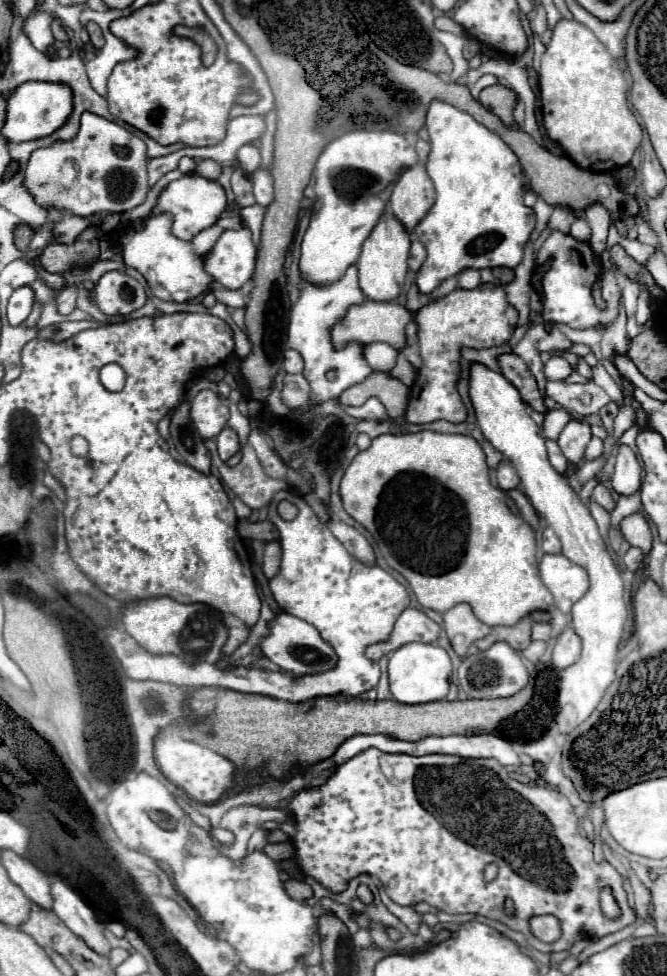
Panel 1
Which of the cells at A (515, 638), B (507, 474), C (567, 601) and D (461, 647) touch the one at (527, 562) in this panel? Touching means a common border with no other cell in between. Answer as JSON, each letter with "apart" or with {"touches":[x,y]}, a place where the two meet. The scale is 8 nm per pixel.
{"A":{"touches":[510,625]},"B":{"touches":[500,488]},"C":{"touches":[545,585]},"D":{"touches":[473,610]}}

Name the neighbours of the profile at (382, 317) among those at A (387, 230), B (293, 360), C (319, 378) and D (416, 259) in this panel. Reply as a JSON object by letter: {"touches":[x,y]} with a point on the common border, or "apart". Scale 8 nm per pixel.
{"A":{"touches":[381,301]},"B":"apart","C":{"touches":[339,323]},"D":"apart"}

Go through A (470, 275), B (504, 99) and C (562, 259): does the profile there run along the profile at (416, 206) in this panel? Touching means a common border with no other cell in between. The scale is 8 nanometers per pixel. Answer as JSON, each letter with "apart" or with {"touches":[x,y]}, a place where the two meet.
{"A":"apart","B":"apart","C":"apart"}

